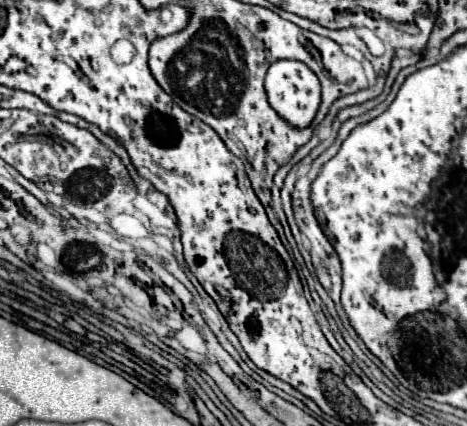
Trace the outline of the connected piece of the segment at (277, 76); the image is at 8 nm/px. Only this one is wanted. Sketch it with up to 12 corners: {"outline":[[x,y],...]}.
{"outline":[[297,60],[273,62],[265,90],[293,128],[311,126],[317,76]]}

